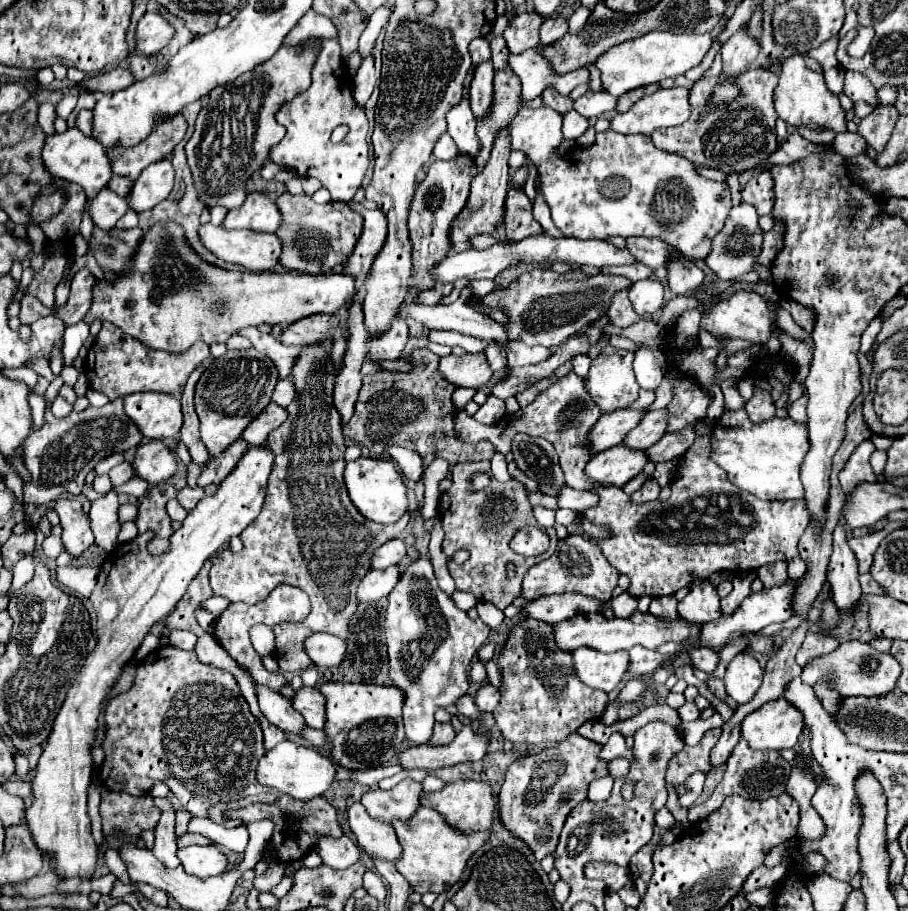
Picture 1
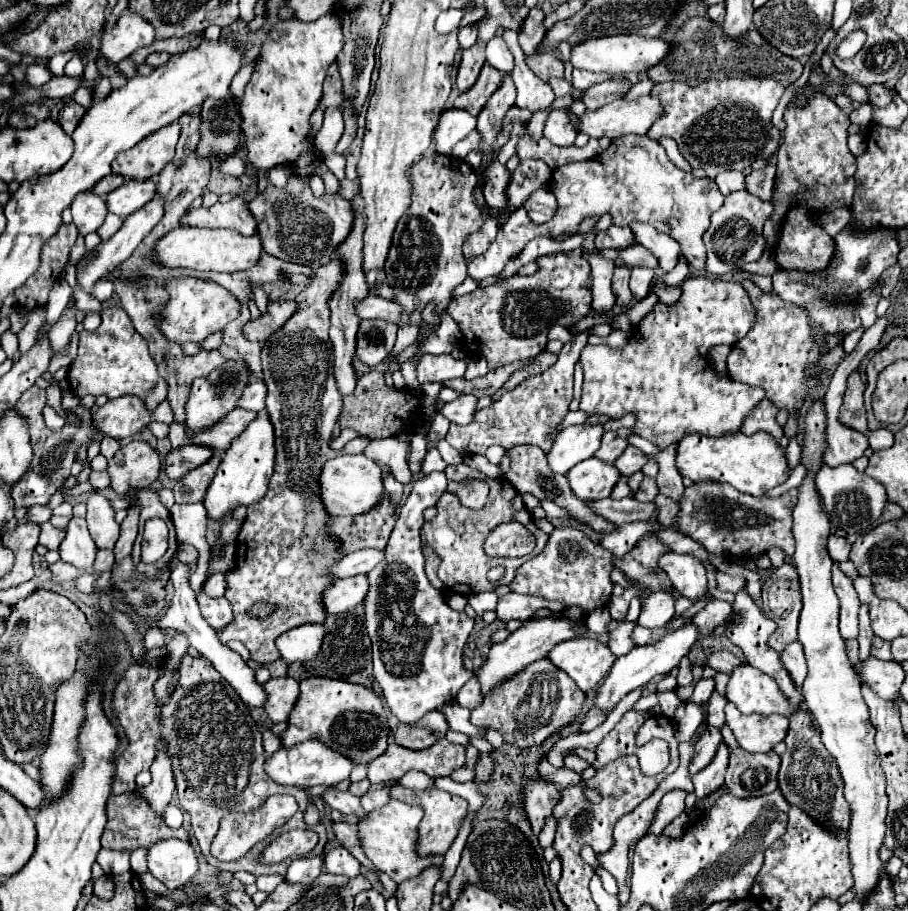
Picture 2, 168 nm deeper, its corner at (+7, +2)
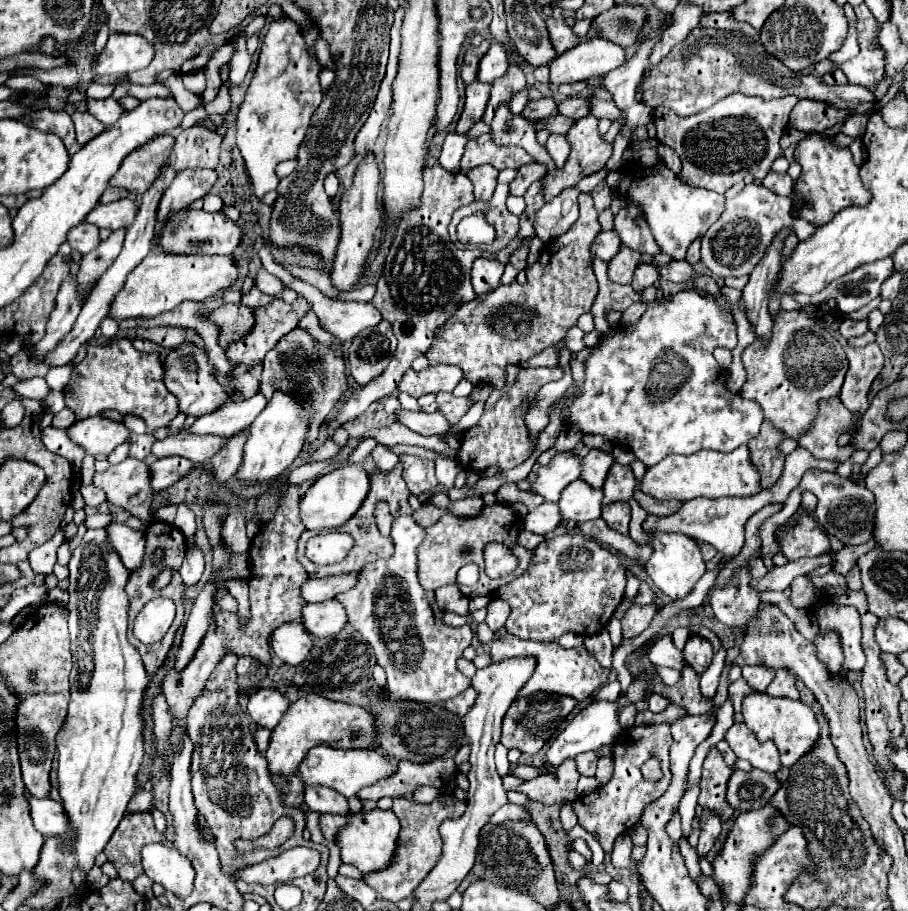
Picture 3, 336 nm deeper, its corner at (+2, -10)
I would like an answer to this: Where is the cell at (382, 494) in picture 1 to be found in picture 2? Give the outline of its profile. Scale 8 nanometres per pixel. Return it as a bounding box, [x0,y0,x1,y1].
[321,455,383,517]

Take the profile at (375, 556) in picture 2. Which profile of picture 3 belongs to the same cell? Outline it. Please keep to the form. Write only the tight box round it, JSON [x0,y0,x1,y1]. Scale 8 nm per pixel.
[300,573,358,603]

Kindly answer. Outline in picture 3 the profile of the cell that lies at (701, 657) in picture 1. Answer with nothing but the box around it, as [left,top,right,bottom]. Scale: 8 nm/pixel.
[742,665,774,691]

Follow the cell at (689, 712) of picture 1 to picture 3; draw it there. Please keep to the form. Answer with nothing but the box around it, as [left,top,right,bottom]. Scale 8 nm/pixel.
[648,693,668,713]

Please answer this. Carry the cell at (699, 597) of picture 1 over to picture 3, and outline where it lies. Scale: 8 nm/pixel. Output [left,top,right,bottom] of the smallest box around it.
[646,533,706,599]

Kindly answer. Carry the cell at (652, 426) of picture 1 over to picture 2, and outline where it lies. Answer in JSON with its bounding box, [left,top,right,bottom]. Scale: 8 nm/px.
[595,429,633,463]

